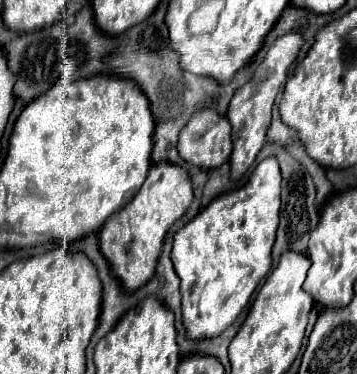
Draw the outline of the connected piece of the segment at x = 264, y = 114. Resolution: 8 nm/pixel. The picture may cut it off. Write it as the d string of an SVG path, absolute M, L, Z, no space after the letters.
M289 32L289 34L279 36L275 40L275 44L269 48L269 52L263 58L263 62L255 68L253 78L243 88L239 88L233 94L229 110L227 110L227 120L233 126L233 132L231 132L233 154L231 154L231 160L229 160L231 162L231 178L233 180L241 178L247 172L247 168L253 164L255 156L263 148L265 136L267 136L267 128L269 128L269 122L271 122L271 108L273 108L275 96L277 96L279 88L283 86L283 82L287 80L287 72L289 72L291 64L297 60L301 44L303 44L303 38L297 32Z

